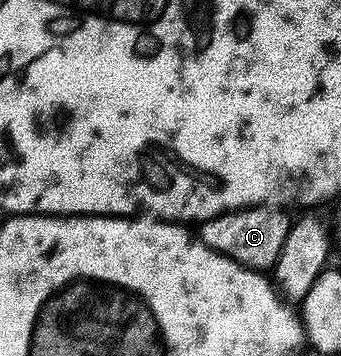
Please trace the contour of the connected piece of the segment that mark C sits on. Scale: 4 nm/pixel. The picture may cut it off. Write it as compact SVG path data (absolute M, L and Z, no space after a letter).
M262 206L259 208L242 208L239 212L225 212L214 220L206 220L200 225L199 238L208 248L216 250L220 256L252 269L257 273L264 273L264 268L276 269L277 259L283 250L283 242L287 238L291 227L286 213L276 206Z

